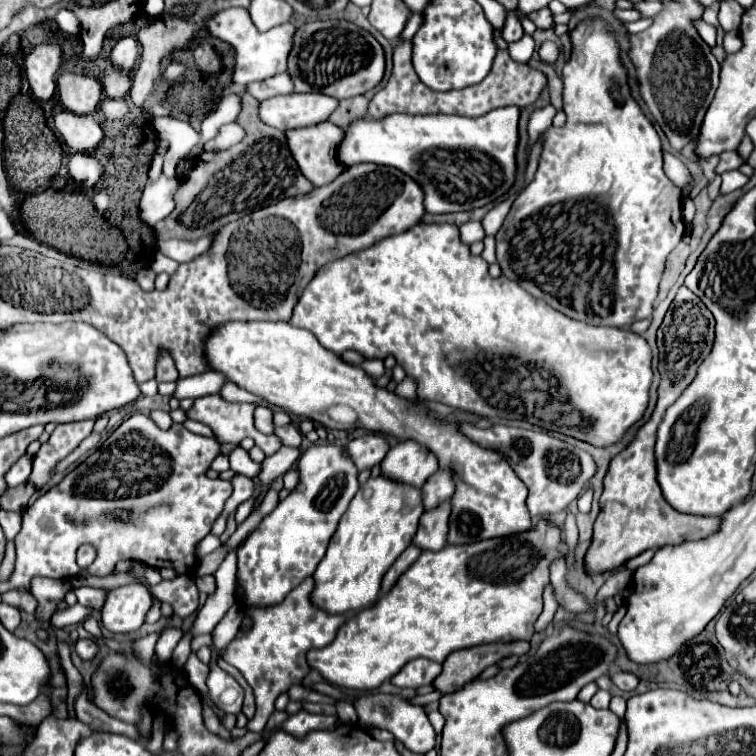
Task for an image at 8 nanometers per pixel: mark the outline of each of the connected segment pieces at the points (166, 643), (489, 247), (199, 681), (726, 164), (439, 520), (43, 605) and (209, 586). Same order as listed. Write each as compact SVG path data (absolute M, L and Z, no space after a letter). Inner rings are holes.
M173 627L164 629L163 635L159 637L159 641L155 645L155 657L159 659L159 663L169 663L171 661L171 653L173 653L173 649L179 643L181 637L183 637L181 629Z
M485 236L484 250L481 256L489 263L496 263L496 240L495 236Z
M191 654L185 665L185 674L191 685L207 699L207 703L211 705L209 697L207 697L207 685L205 685L205 679L207 679L207 673L209 673L209 665L199 661L195 654Z
M725 151L719 156L719 163L715 169L715 173L721 175L727 169L739 169L739 165L743 165L741 157L735 151ZM723 167L723 171L721 171Z
M451 499L443 501L431 511L425 511L419 521L419 531L413 537L413 545L419 545L421 549L429 551L439 551L447 539L449 515L451 515Z
M35 579L31 583L31 593L37 599L35 617L41 623L49 623L51 615L57 611L65 593L71 591L69 581L51 581L51 579Z
M203 575L203 577L197 577L197 589L205 595L211 595L215 591L215 577L213 575Z

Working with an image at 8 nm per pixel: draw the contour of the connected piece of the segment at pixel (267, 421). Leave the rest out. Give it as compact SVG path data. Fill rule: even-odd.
M259 405L255 409L255 427L261 431L261 433L273 433L273 411L265 405Z

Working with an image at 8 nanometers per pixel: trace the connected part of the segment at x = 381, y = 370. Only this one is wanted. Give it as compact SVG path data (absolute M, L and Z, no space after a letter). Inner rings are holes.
M367 359L360 367L371 377L377 379L384 375L386 369L384 367L383 360L381 359Z

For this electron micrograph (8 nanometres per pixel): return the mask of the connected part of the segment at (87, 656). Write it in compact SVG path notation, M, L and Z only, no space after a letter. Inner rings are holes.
M79 639L75 649L77 649L77 655L85 661L91 661L99 653L99 645L93 639Z

